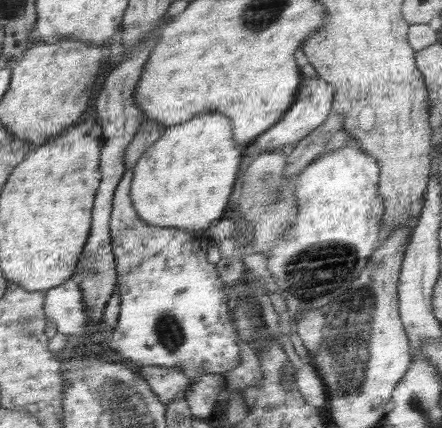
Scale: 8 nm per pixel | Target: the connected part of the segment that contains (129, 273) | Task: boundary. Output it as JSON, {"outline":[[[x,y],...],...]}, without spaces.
{"outline":[[[127,169],[125,175],[122,177],[122,181],[119,183],[115,193],[114,193],[114,207],[113,207],[113,213],[110,217],[110,236],[113,238],[113,246],[114,246],[114,254],[115,254],[115,261],[117,262],[117,283],[119,288],[119,299],[121,301],[120,307],[120,314],[118,317],[118,322],[115,324],[115,331],[114,332],[107,332],[104,330],[104,325],[102,325],[102,328],[99,329],[97,332],[91,332],[93,333],[92,339],[95,341],[103,342],[103,345],[107,346],[107,349],[111,349],[111,351],[115,351],[119,357],[123,357],[123,359],[129,359],[129,361],[132,361],[135,363],[135,365],[139,366],[150,366],[150,365],[158,365],[159,367],[180,367],[180,370],[186,374],[189,379],[198,379],[200,375],[203,375],[204,373],[219,373],[222,375],[225,375],[227,371],[232,371],[239,365],[239,345],[237,345],[237,329],[233,329],[231,327],[231,331],[229,331],[229,319],[233,319],[232,317],[229,317],[229,305],[227,305],[227,301],[229,300],[228,297],[225,297],[225,285],[223,285],[223,281],[219,279],[219,275],[217,275],[217,269],[211,265],[211,263],[207,263],[207,247],[209,247],[209,241],[207,241],[207,237],[205,237],[206,230],[203,229],[177,229],[175,227],[159,227],[157,225],[149,225],[145,221],[142,220],[141,217],[138,217],[137,210],[135,206],[133,205],[132,197],[130,196],[130,187],[132,182],[132,169]]]}

